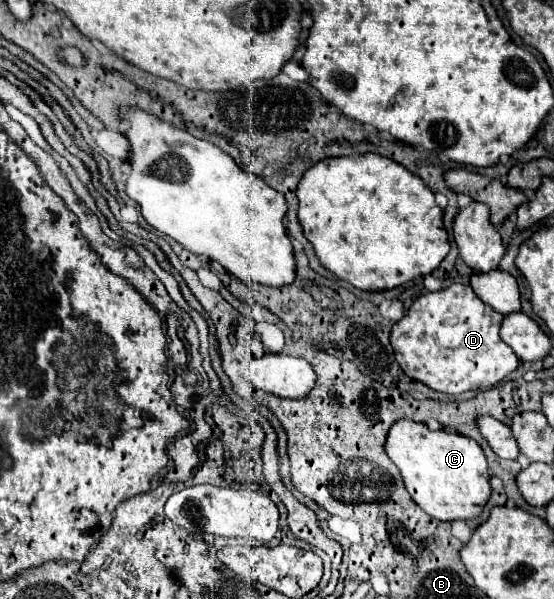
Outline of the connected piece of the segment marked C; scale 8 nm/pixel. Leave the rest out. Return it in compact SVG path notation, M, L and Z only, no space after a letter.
M399 419L387 433L385 453L399 467L411 499L439 521L473 519L481 513L491 495L485 455L471 437L441 429L431 431L423 423Z

